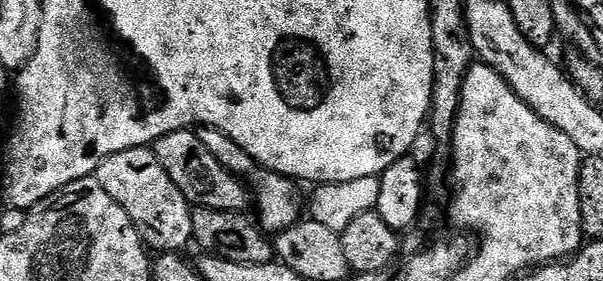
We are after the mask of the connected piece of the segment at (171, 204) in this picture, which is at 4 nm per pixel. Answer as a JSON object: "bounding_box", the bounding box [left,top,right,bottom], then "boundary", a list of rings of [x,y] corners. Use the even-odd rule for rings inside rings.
{"bounding_box":[94,147,193,253],"boundary":[[[151,147],[131,148],[122,150],[102,162],[102,166],[96,171],[94,177],[130,214],[134,226],[140,231],[140,236],[144,239],[145,245],[157,253],[174,252],[183,253],[183,248],[187,244],[193,243],[192,238],[192,209],[188,199],[170,182],[170,174],[162,170],[162,162],[158,162],[155,151]]]}

